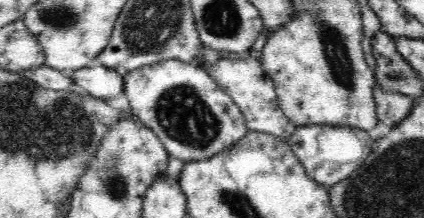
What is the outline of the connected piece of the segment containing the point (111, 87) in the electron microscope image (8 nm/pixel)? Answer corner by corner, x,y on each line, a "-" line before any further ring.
98,63
80,68
68,75
75,86
87,90
91,96
98,99
113,99
124,92
124,75

